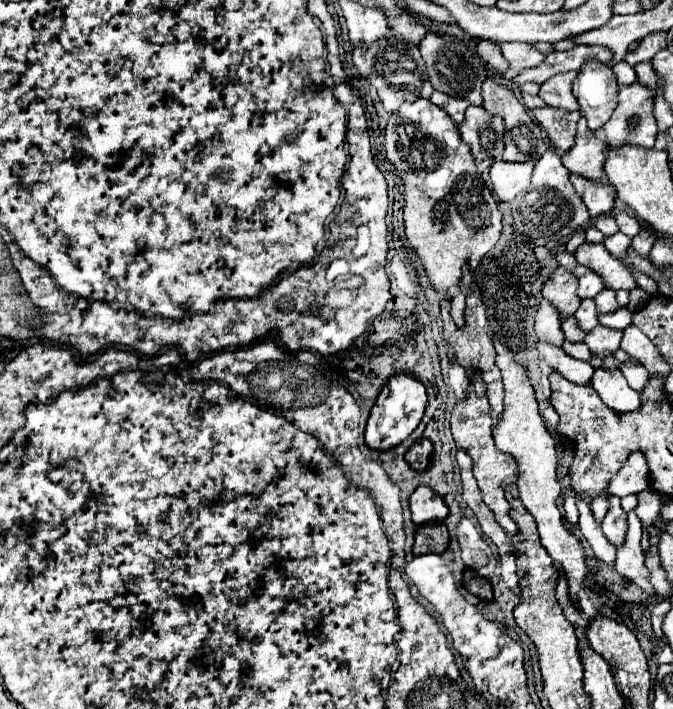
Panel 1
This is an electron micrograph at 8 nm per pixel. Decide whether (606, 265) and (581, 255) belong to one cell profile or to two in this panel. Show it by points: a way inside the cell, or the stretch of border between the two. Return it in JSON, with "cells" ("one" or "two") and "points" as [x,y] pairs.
{"cells":"one","points":[[594,255]]}

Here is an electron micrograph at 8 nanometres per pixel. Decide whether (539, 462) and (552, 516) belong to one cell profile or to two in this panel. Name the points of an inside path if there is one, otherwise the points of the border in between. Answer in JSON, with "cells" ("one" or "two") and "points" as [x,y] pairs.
{"cells":"one","points":[[541,489]]}

